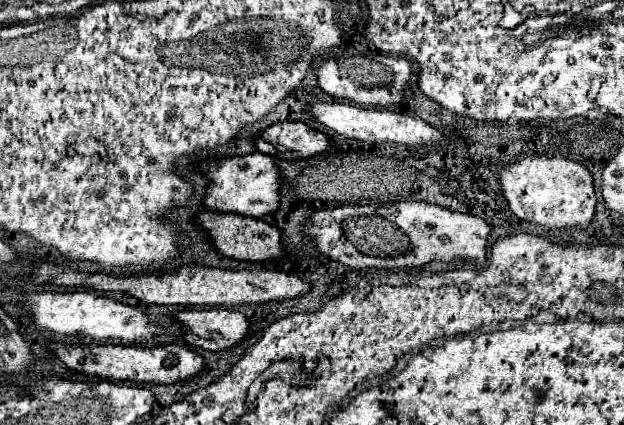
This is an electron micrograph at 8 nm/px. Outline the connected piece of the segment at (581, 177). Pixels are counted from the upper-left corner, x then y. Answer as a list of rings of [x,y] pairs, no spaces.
[[[527,156],[497,170],[497,180],[501,184],[501,194],[509,202],[511,212],[521,220],[563,228],[587,226],[593,218],[597,204],[593,192],[593,178],[591,172],[579,162],[567,158]]]

